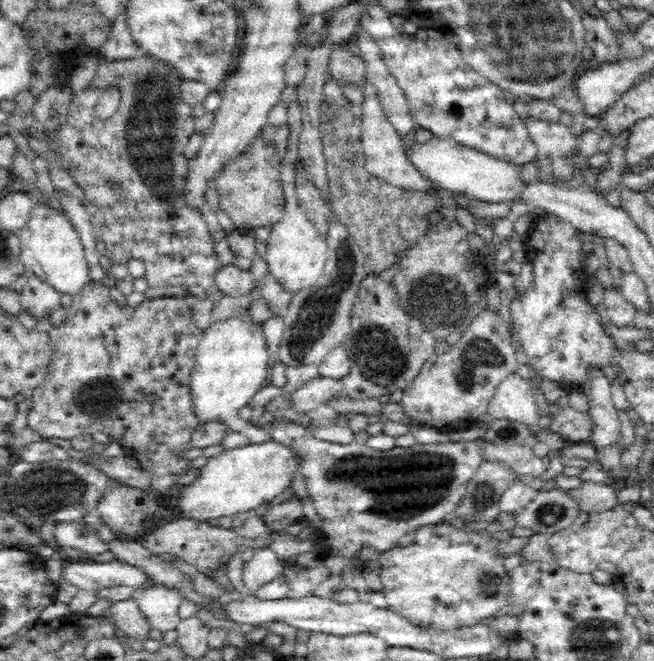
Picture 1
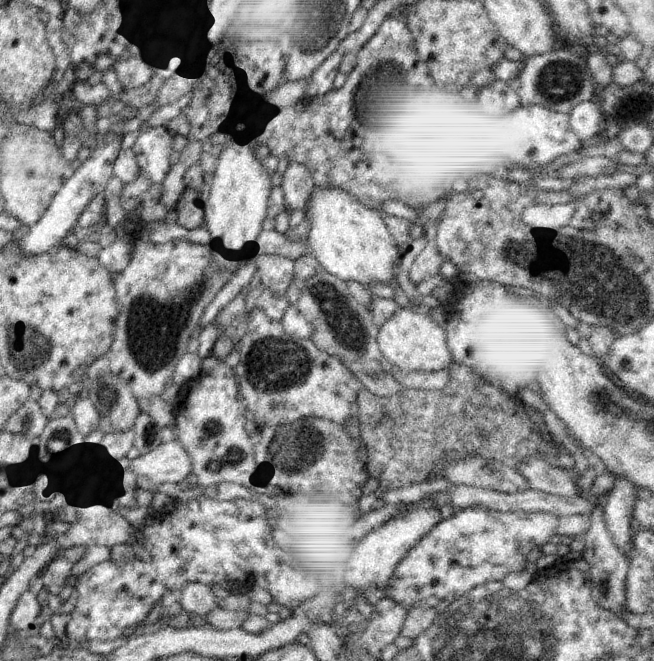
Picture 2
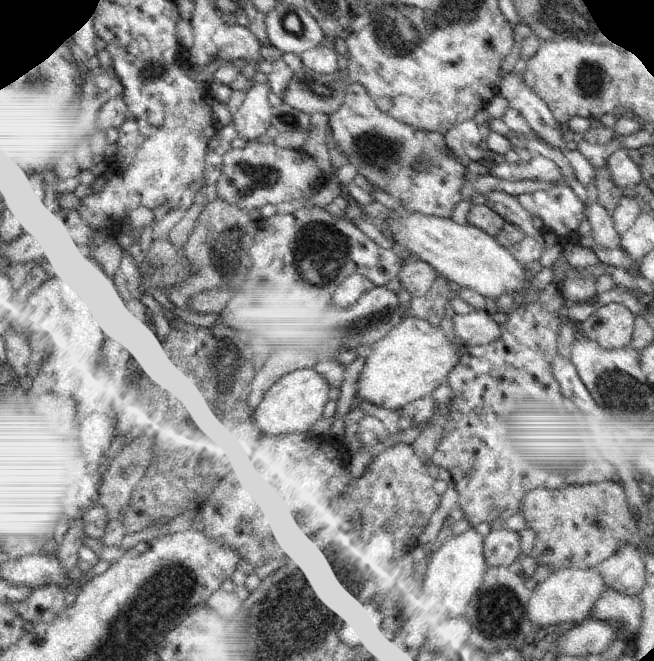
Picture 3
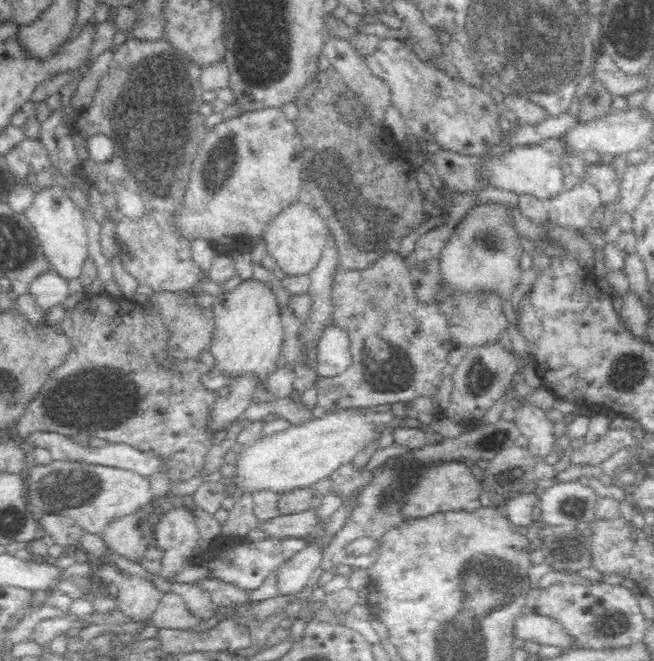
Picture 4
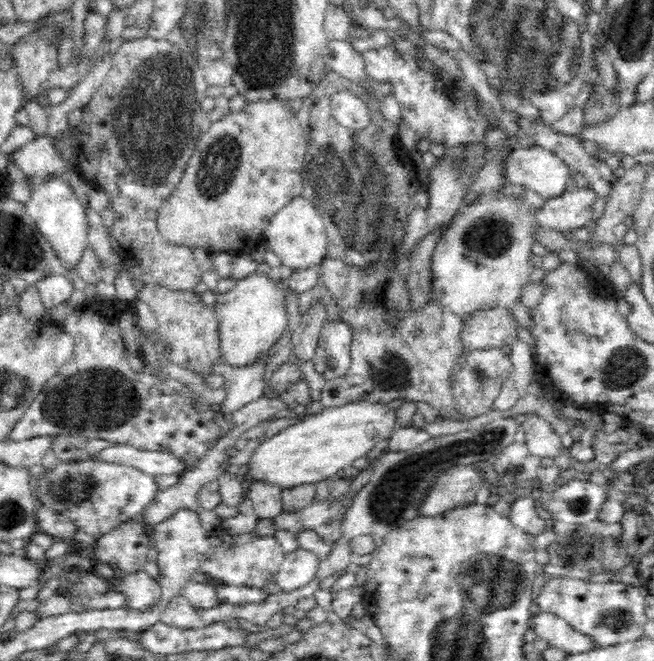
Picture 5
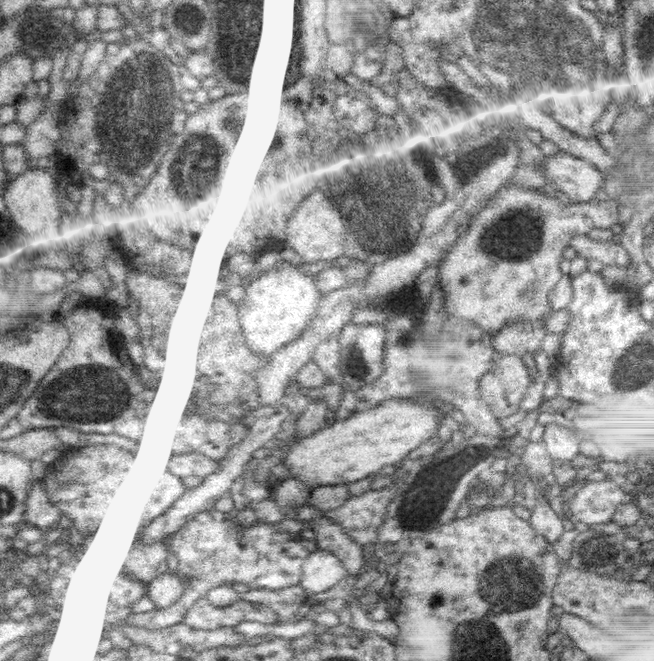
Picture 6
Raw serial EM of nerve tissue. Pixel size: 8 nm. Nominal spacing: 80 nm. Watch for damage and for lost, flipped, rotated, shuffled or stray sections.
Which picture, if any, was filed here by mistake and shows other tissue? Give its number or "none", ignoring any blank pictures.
none

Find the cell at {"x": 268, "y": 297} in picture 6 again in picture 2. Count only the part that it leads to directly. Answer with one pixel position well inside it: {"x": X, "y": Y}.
{"x": 350, "y": 240}

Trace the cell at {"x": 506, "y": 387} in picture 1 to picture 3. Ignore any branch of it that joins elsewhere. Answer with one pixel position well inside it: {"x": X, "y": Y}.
{"x": 252, "y": 118}

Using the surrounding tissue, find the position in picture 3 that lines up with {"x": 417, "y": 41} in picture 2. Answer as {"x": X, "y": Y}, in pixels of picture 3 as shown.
{"x": 583, "y": 489}

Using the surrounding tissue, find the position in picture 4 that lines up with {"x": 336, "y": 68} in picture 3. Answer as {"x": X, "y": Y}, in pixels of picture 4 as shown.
{"x": 503, "y": 511}

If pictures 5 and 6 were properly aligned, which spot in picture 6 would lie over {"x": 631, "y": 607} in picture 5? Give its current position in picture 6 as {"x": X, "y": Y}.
{"x": 644, "y": 607}

